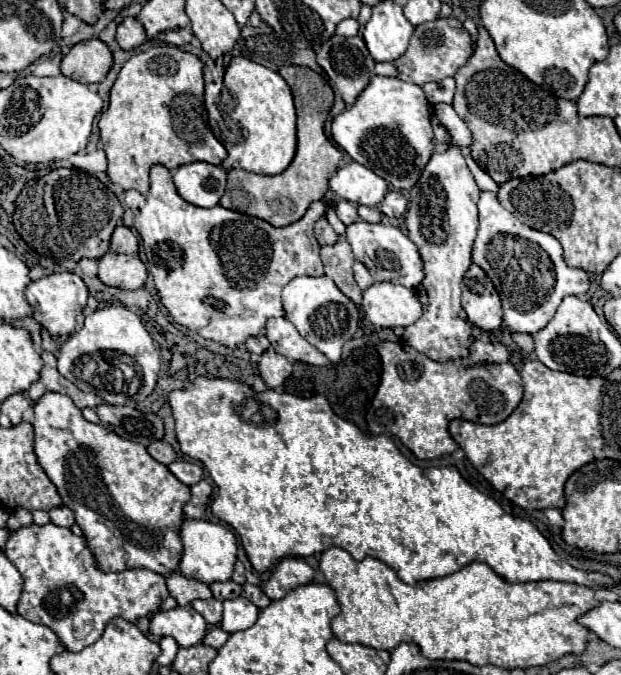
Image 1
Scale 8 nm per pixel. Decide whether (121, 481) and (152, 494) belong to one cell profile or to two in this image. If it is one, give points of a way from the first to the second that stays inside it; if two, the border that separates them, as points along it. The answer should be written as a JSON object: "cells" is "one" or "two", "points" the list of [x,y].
{"cells":"one","points":[[136,488]]}

